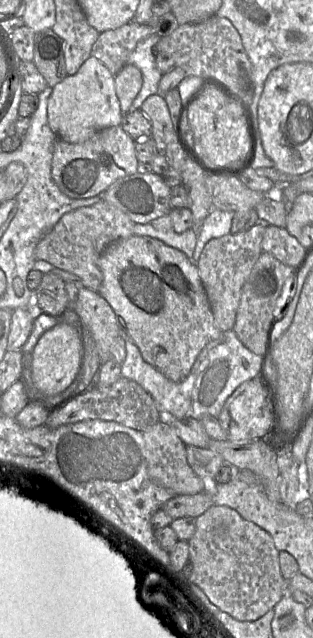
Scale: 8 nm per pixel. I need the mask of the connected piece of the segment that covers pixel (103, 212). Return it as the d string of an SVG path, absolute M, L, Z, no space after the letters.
M103 199L64 214L35 248L35 261L45 260L54 267L75 274L86 288L98 292L103 274L98 260L112 243L133 235L134 222L127 214Z

